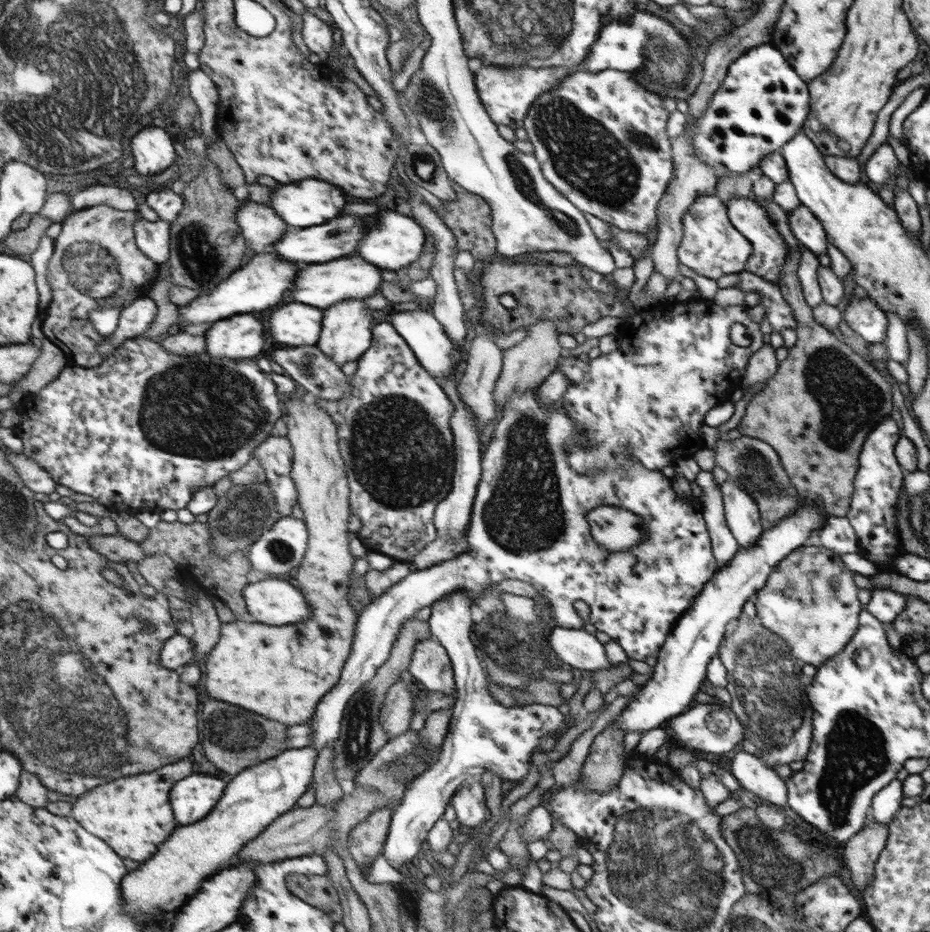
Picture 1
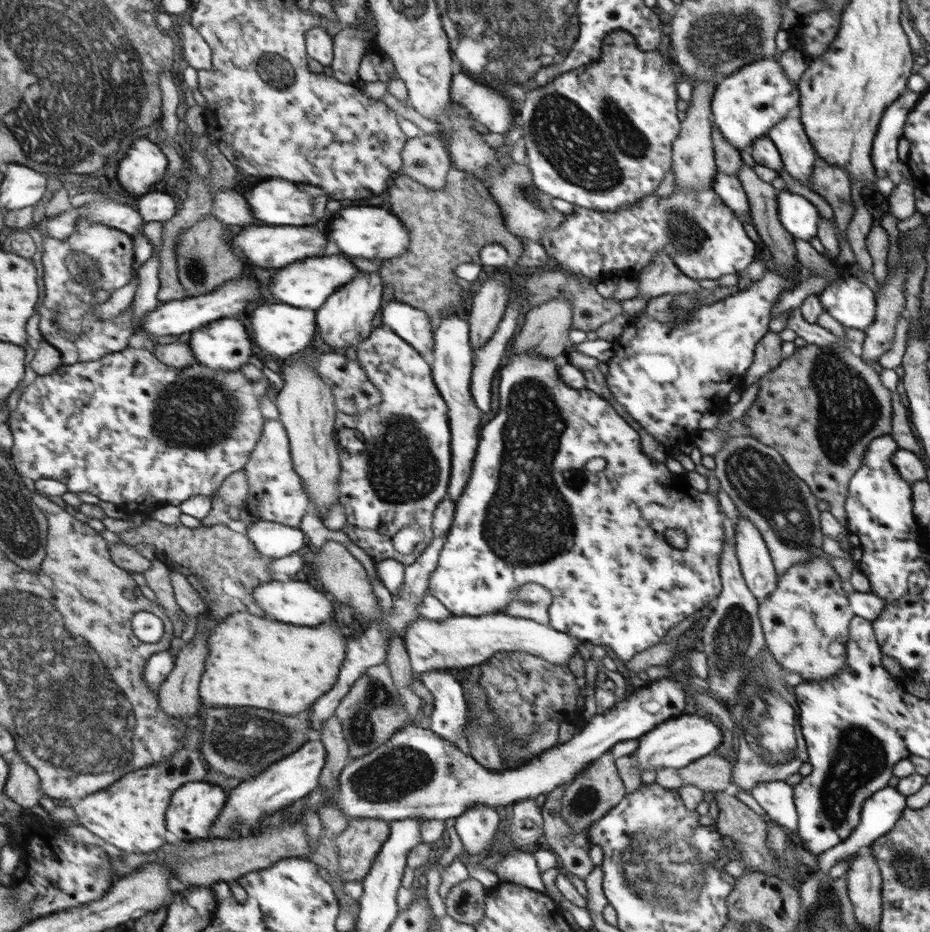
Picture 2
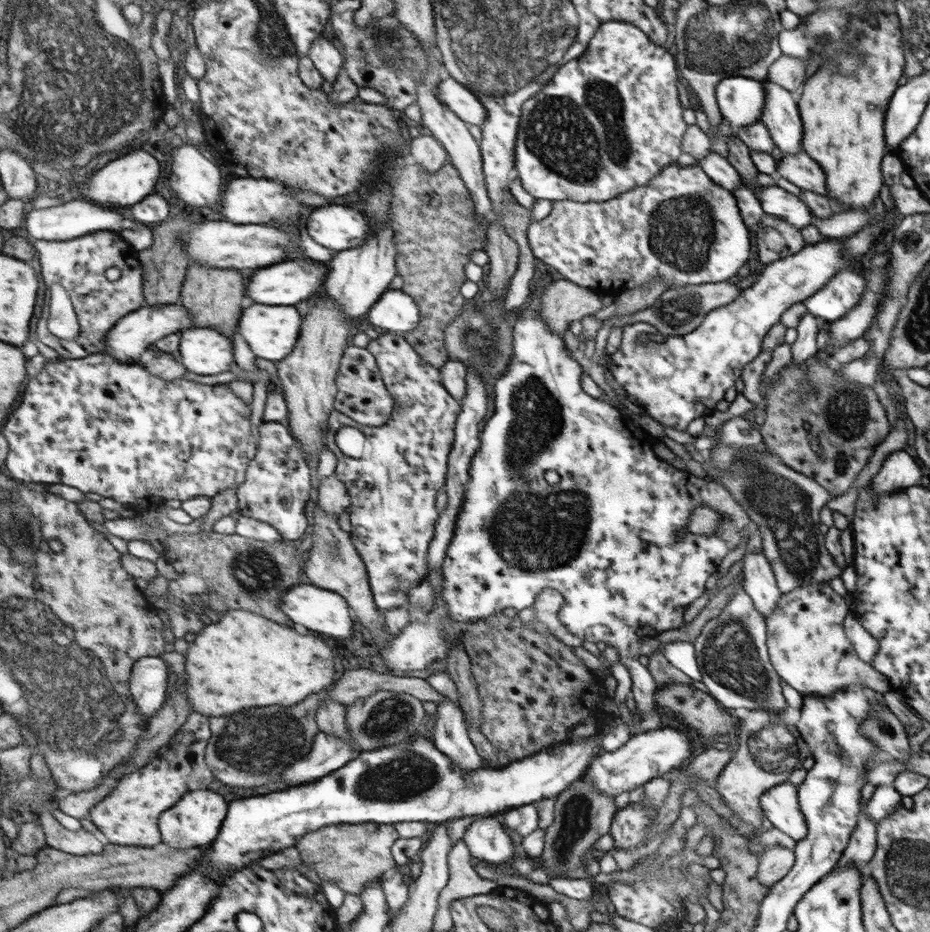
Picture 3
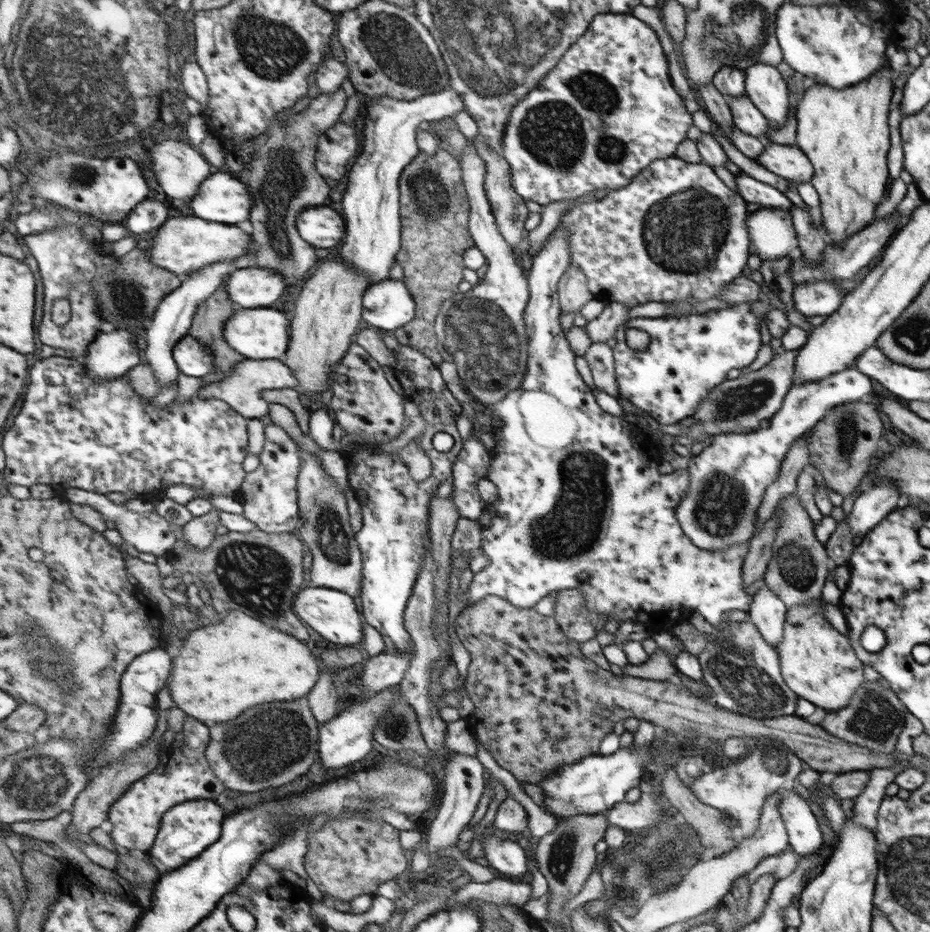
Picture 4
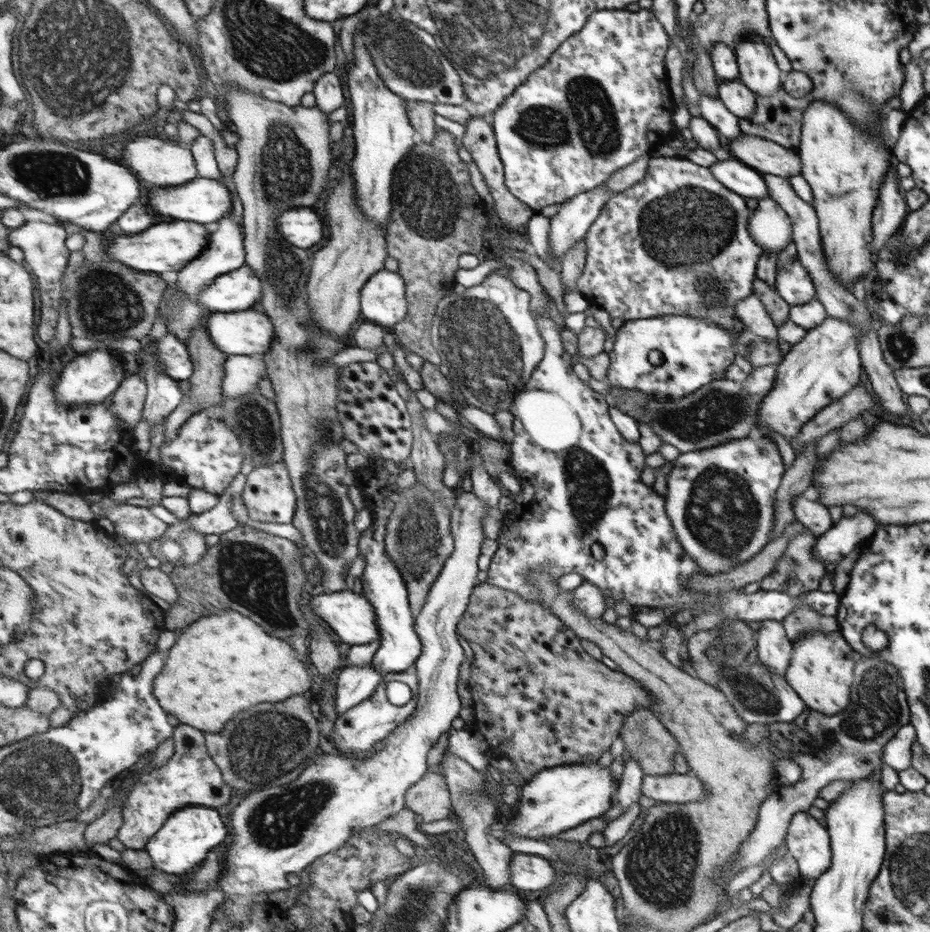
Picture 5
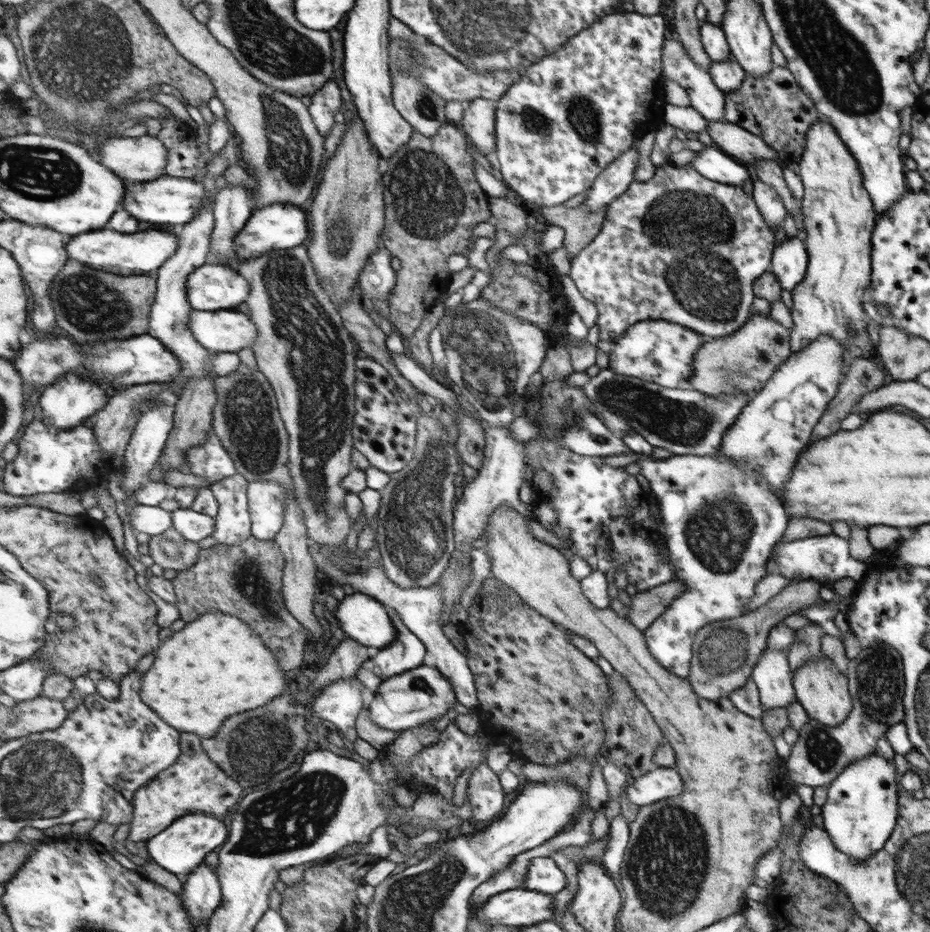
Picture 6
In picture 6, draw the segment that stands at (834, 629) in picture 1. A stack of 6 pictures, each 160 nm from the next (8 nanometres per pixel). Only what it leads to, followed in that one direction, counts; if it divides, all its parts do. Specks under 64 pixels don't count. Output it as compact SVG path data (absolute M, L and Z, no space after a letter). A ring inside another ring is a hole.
M825 655L821 659L810 659L808 663L794 671L793 687L797 693L796 700L805 708L807 715L814 720L818 720L822 725L837 727L840 723L845 722L853 710L853 697L849 691L848 676L842 674L834 661Z

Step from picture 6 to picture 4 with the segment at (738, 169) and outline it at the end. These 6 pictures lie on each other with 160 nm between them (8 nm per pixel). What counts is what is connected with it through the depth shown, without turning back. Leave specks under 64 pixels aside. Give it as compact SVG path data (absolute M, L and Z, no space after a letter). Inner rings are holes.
M741 171L740 175L735 176L738 184L739 194L747 201L758 204L760 208L780 208L789 211L793 207L793 202L784 196L777 188L764 184L762 181L754 180Z

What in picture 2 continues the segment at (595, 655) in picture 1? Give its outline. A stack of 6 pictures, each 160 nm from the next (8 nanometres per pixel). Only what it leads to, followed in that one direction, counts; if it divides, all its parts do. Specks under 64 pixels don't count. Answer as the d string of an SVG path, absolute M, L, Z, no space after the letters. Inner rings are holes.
M503 612L482 616L451 615L440 622L421 617L411 624L404 638L413 660L413 667L419 673L452 667L476 669L478 664L487 662L501 651L526 651L552 664L567 664L582 643L565 632L554 630L551 625L508 616Z

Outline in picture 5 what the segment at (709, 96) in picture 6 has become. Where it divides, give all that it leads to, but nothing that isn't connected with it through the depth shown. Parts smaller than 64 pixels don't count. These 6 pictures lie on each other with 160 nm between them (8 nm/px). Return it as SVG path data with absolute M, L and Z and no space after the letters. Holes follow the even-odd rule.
M700 93L699 103L701 117L713 125L724 138L738 138L743 134L739 118L734 116L719 98L712 99L712 97Z

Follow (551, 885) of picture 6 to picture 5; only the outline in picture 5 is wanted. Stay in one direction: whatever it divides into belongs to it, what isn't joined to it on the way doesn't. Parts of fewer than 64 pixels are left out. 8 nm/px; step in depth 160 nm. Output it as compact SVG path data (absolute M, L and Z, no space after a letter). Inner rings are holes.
M516 853L509 862L509 877L520 890L544 890L557 876L557 865L540 856Z

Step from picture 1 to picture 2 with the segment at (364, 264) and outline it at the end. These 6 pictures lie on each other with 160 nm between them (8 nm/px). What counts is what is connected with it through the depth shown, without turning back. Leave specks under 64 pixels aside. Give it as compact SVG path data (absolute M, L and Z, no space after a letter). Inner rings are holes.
M338 255L315 256L310 260L302 260L296 264L290 264L285 269L273 272L270 284L270 292L280 298L282 302L293 305L297 308L306 308L314 311L320 311L327 303L330 297L338 293L343 287L350 284L361 272L360 268L348 258Z

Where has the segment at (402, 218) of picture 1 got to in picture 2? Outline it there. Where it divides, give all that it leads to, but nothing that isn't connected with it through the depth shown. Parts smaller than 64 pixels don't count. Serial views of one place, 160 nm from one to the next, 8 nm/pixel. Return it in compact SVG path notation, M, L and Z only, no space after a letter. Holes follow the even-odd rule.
M354 206L340 211L338 218L332 219L329 237L343 254L351 257L368 258L369 260L382 259L390 261L400 258L411 249L413 238L410 229L404 224L401 216L391 209L376 208L376 206Z

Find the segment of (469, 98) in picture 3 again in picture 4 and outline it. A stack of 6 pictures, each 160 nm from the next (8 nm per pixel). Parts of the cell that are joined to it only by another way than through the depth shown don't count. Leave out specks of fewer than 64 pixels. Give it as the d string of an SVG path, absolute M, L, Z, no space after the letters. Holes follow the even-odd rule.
M452 88L441 90L438 94L430 94L429 92L413 101L398 100L383 96L380 100L367 97L362 108L366 114L366 126L364 135L366 139L362 156L358 159L358 164L354 165L354 170L350 173L350 188L346 190L344 195L343 214L349 223L349 235L345 238L346 243L343 244L341 250L345 260L349 264L359 268L363 274L369 276L372 285L378 284L383 280L390 279L392 276L392 268L394 264L399 262L399 255L403 250L403 218L401 215L401 178L406 167L412 164L423 150L419 144L419 130L422 122L434 122L442 119L452 118L455 114L465 110L465 104Z

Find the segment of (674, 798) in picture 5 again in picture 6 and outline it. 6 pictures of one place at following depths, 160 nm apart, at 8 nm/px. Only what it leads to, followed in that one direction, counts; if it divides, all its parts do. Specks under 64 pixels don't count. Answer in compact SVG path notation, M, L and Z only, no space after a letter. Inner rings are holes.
M658 766L626 786L628 800L639 807L666 802L682 794L682 791L683 782L674 767Z

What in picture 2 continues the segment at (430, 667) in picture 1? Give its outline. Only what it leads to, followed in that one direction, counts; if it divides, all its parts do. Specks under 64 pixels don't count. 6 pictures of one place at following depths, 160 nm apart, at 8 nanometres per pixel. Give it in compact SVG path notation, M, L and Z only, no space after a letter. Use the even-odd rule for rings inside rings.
M446 669L423 672L421 680L435 696L435 710L430 728L439 732L446 740L453 741L463 753L468 755L469 742L464 733L468 706L463 686Z

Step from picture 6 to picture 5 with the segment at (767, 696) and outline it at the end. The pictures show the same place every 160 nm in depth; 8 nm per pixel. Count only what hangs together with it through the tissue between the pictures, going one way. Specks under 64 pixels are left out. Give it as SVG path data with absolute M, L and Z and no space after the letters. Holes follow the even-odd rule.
M761 620L756 639L756 652L758 652L760 662L773 673L784 677L788 670L789 660L793 656L793 645L781 621Z

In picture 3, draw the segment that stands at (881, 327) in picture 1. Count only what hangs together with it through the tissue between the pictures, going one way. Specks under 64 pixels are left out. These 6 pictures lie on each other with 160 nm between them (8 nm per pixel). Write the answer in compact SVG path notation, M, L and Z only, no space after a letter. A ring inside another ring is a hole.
M842 270L834 275L822 289L802 304L808 314L820 317L826 322L840 320L858 305L864 293L864 274L856 270Z

